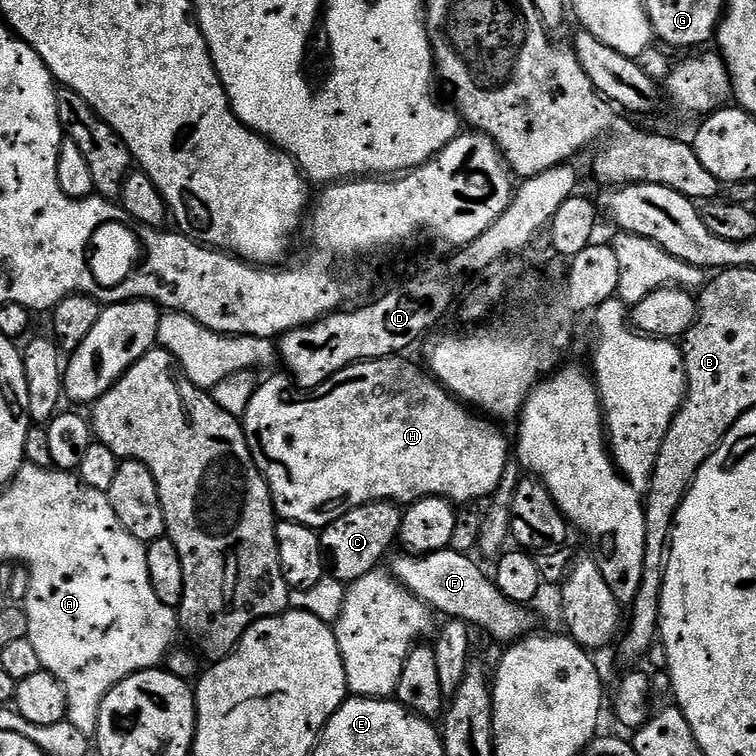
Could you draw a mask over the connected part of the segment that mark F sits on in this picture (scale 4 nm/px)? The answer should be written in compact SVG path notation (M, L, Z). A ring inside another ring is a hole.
M457 550L432 552L428 556L400 554L390 567L391 575L408 592L413 592L429 609L441 612L441 617L464 621L473 629L481 628L496 640L515 642L533 631L529 609L507 600L498 590L495 579L488 576L468 556Z

